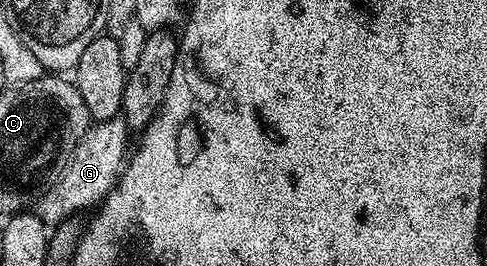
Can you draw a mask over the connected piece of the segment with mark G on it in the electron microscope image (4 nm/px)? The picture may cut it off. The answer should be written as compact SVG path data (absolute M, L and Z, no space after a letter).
M120 117L90 125L73 150L62 175L38 197L35 213L49 228L54 228L79 211L96 207L115 186L122 171L127 151L127 125Z

